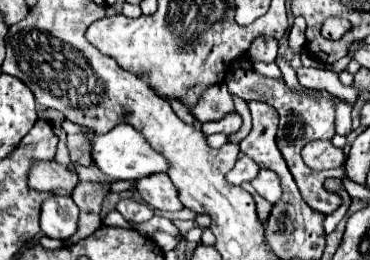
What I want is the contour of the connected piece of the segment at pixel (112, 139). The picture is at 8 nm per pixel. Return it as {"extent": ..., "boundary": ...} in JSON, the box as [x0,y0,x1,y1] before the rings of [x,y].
{"extent":[62,121,170,181],"boundary":[[[64,121],[62,123],[64,131],[66,133],[82,133],[88,141],[90,141],[90,147],[92,147],[92,159],[96,163],[96,167],[106,173],[112,181],[120,181],[120,179],[142,179],[142,177],[148,177],[148,175],[156,175],[156,173],[168,173],[170,165],[168,161],[150,147],[150,143],[136,131],[132,129],[132,125],[116,125],[110,133],[106,135],[96,135],[96,133],[84,133],[82,127],[70,123],[70,121]]]}

